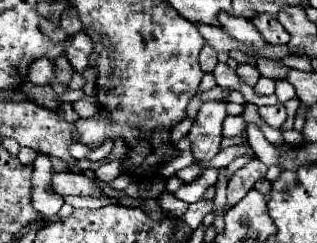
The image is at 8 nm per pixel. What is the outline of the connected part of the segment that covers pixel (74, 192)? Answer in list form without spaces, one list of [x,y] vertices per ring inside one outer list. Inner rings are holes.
[[[67,170],[53,174],[53,190],[61,196],[103,196],[95,180],[89,180],[79,172],[73,174]]]

